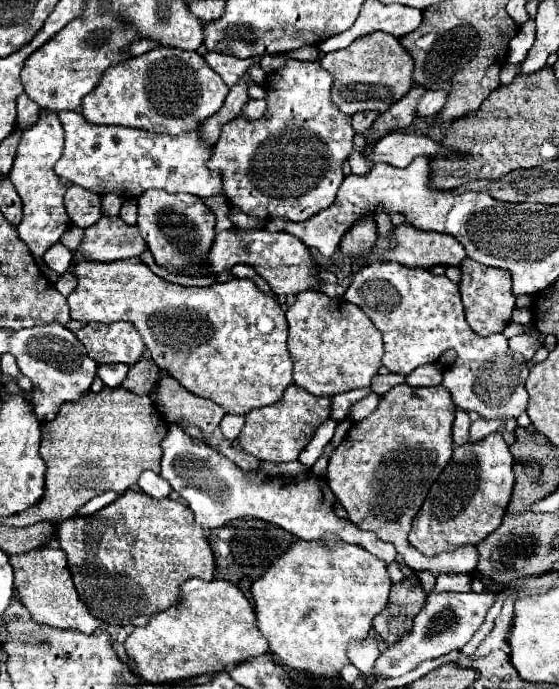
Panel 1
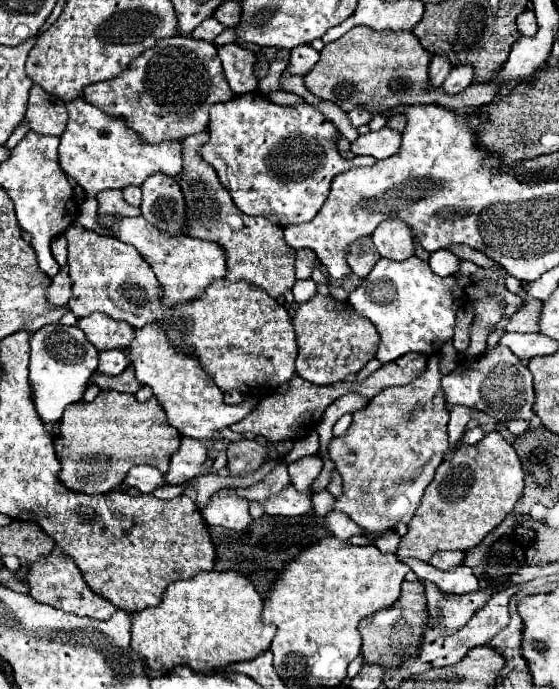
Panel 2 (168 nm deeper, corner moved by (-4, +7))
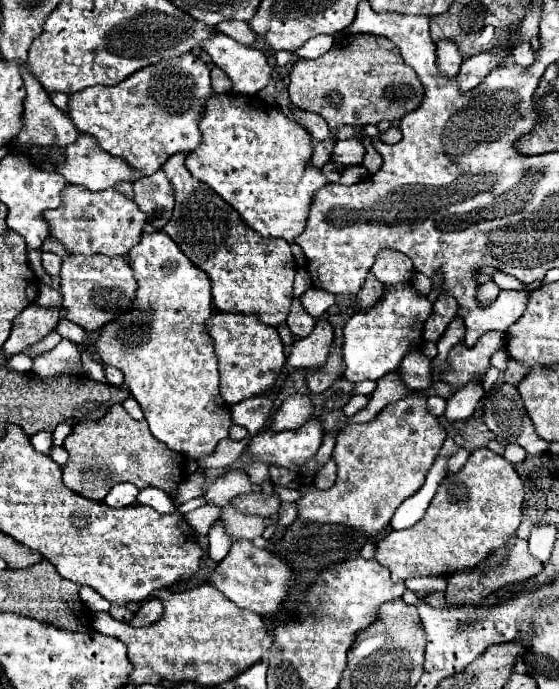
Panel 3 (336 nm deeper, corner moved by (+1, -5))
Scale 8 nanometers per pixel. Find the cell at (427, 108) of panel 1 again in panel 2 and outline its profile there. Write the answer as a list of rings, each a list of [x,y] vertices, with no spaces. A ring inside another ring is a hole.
[[[457,66],[449,72],[449,76],[447,76],[447,80],[443,82],[441,88],[447,94],[457,94],[471,84],[471,78],[473,78],[473,68],[471,66]]]

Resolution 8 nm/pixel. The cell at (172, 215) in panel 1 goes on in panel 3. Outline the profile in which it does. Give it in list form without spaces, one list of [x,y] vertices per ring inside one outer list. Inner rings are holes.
[[[162,170],[152,176],[140,178],[134,182],[134,202],[140,206],[144,214],[148,214],[148,222],[154,228],[164,228],[172,216],[174,208],[174,188],[170,186],[166,174]]]

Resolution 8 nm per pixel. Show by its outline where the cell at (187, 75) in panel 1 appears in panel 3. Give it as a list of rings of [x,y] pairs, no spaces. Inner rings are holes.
[[[184,54],[174,62],[176,68],[164,68],[162,64],[158,66],[148,66],[126,80],[106,88],[106,86],[92,86],[80,92],[74,92],[68,100],[68,118],[76,124],[78,132],[90,134],[98,146],[108,152],[110,156],[122,158],[126,164],[130,164],[136,172],[148,176],[154,174],[156,170],[162,168],[162,164],[176,152],[192,152],[200,144],[200,130],[198,122],[202,120],[206,100],[214,94],[210,86],[210,68],[200,62],[198,56],[194,54]]]

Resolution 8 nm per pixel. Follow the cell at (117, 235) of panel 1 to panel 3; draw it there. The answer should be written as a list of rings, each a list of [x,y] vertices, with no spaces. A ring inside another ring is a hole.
[[[152,232],[152,234],[144,234],[142,240],[130,250],[128,254],[130,258],[130,266],[134,270],[134,278],[136,278],[136,284],[138,284],[138,290],[136,290],[136,298],[132,302],[132,308],[128,312],[124,312],[122,316],[116,316],[110,324],[106,324],[106,328],[100,328],[98,330],[98,340],[94,344],[94,352],[100,356],[102,364],[106,366],[114,366],[118,370],[122,370],[124,374],[124,384],[128,386],[130,394],[136,398],[136,402],[140,404],[142,412],[144,412],[144,418],[148,420],[150,424],[150,432],[160,440],[164,442],[170,450],[174,452],[180,452],[184,456],[190,456],[190,458],[202,458],[202,456],[208,456],[212,454],[212,450],[216,448],[216,444],[224,438],[228,438],[228,428],[232,426],[232,418],[230,418],[230,406],[220,398],[220,392],[218,392],[218,360],[216,360],[216,354],[214,354],[214,346],[212,346],[212,340],[208,336],[208,330],[206,330],[206,322],[210,320],[212,316],[212,296],[210,296],[210,280],[208,276],[204,276],[206,272],[202,272],[200,268],[194,268],[194,264],[190,264],[190,260],[186,260],[186,256],[182,256],[180,248],[174,244],[174,240],[170,240],[170,236],[166,236],[166,232]]]

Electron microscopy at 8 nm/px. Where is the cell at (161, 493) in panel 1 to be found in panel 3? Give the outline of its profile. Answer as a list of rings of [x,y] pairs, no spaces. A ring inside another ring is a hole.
[[[124,482],[124,484],[116,484],[108,496],[104,498],[104,502],[110,506],[110,508],[122,508],[122,506],[130,506],[136,502],[136,496],[138,496],[138,488],[130,482]]]

